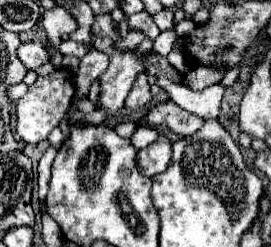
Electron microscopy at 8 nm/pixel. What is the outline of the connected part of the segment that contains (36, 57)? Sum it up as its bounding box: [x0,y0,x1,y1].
[18,41,48,69]

